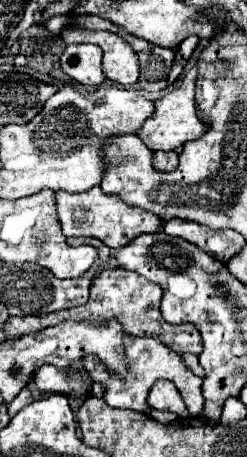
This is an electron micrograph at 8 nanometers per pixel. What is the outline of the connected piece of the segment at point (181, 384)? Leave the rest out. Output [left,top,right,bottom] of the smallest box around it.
[84,335,204,417]

